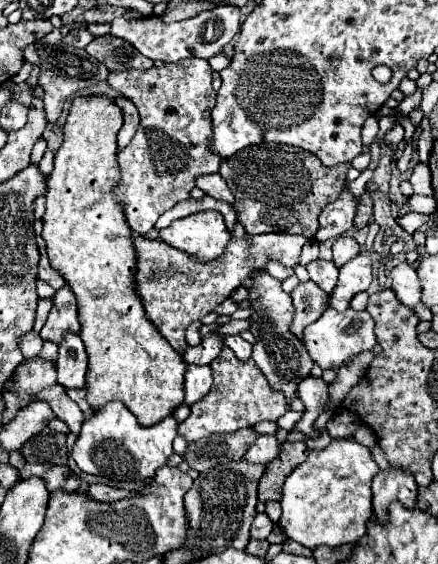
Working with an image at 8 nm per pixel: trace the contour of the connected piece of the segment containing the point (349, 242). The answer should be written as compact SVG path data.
M342 235L336 239L336 243L332 245L332 253L334 253L334 263L336 267L342 267L346 261L350 261L352 257L358 255L358 243L348 237L348 235Z

